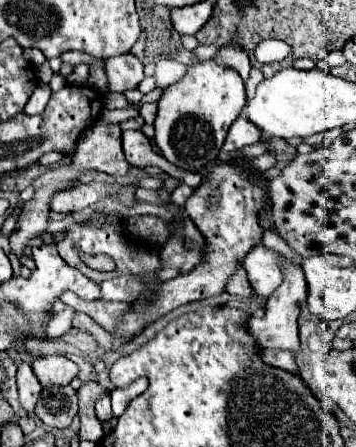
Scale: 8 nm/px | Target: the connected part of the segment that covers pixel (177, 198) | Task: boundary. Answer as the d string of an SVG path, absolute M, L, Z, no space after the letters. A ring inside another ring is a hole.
M178 185L178 187L172 191L172 201L182 207L182 205L186 203L186 199L188 199L192 193L194 193L192 187L188 187L188 185Z

